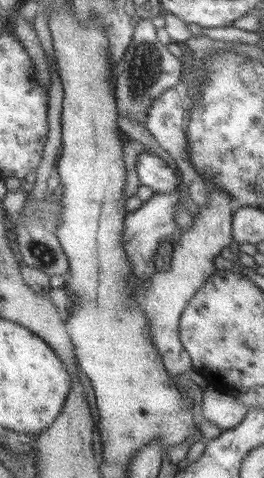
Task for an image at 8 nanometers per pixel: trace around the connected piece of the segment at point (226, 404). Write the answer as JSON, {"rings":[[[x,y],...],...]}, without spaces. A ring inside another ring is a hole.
{"rings":[[[208,386],[203,394],[203,418],[213,422],[221,430],[236,428],[246,417],[247,411],[244,404],[236,401],[234,397],[220,393],[212,386]]]}

